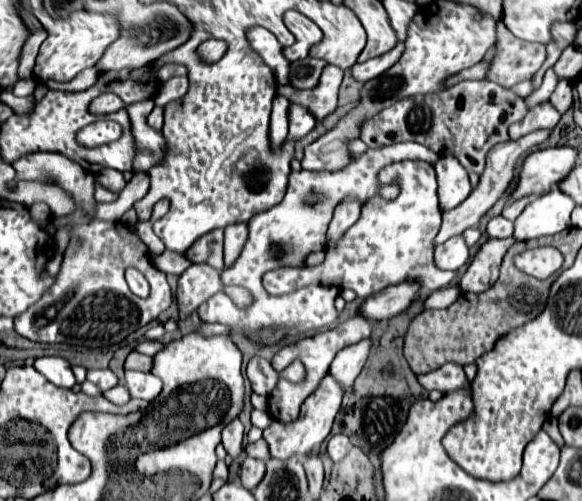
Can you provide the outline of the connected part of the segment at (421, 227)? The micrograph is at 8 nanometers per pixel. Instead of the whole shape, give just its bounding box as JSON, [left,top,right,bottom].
[263,161,455,299]

